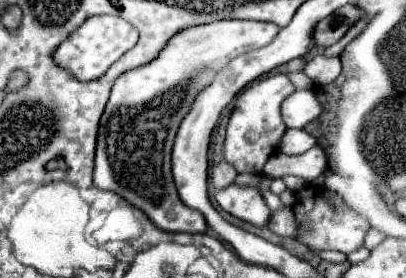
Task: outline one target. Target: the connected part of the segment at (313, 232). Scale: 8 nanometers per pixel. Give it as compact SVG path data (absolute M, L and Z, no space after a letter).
M308 187L308 189L302 189L296 193L294 215L298 221L298 241L302 241L314 249L336 249L342 253L356 251L358 247L362 247L364 235L370 229L368 219L352 209L348 209L348 213L336 213L328 205L326 193L322 189L316 189L316 187Z

